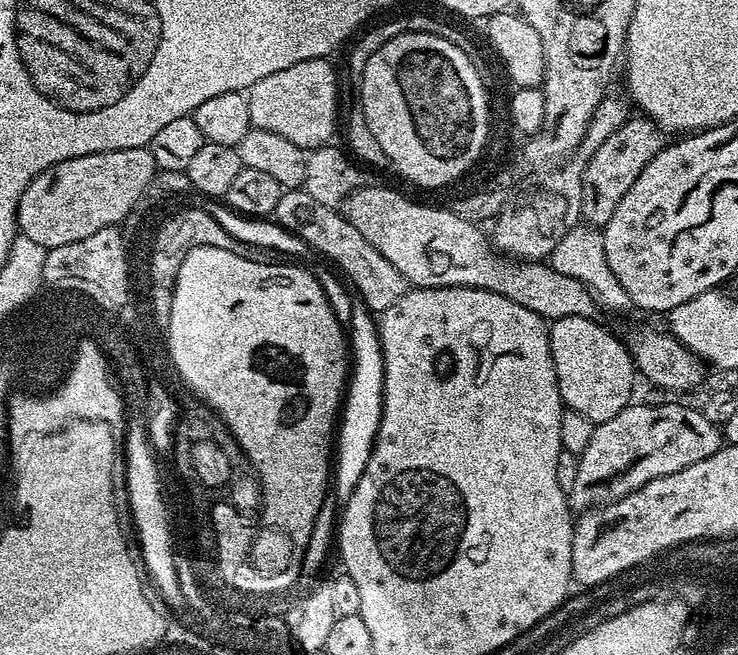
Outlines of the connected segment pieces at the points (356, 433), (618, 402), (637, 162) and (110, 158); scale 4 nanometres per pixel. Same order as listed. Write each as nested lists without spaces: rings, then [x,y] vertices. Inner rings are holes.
[[[356,294],[350,302],[350,326],[348,325],[348,350],[350,353],[349,379],[338,420],[332,488],[337,505],[350,502],[359,478],[369,462],[381,422],[381,406],[384,400],[384,355],[381,352],[379,325],[361,297]]]
[[[587,316],[553,320],[548,329],[548,337],[560,397],[571,411],[586,414],[586,418],[601,424],[627,408],[633,399],[634,365],[625,341],[621,337],[619,340],[611,336],[596,322]]]
[[[643,114],[633,115],[594,154],[584,165],[582,178],[582,210],[580,215],[583,223],[588,226],[603,226],[610,222],[610,214],[622,202],[626,190],[634,186],[638,174],[646,170],[650,158],[657,156],[666,143],[665,129],[659,128],[653,120]],[[665,136],[665,137],[664,137]]]
[[[151,147],[146,148],[123,148],[122,150],[110,150],[109,152],[99,152],[98,154],[86,154],[82,158],[70,158],[66,162],[58,162],[53,164],[51,168],[47,168],[44,172],[39,172],[32,181],[26,186],[26,190],[22,194],[22,198],[18,202],[18,210],[16,211],[16,226],[19,235],[38,242],[38,246],[50,249],[54,246],[66,246],[66,242],[79,242],[82,238],[90,238],[90,234],[98,234],[98,230],[107,228],[114,223],[120,223],[126,214],[130,214],[137,207],[139,200],[143,198],[144,191],[147,193],[152,187],[152,180],[156,177],[158,169],[154,162],[154,154]]]

